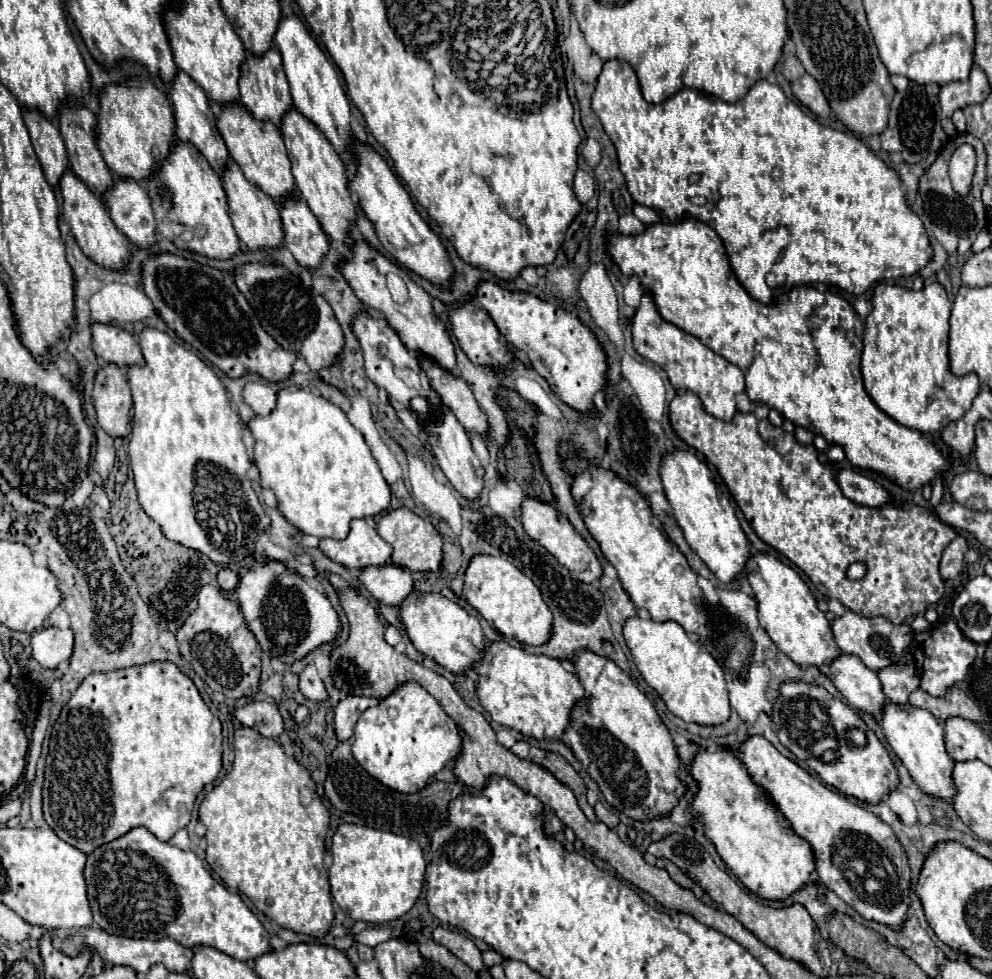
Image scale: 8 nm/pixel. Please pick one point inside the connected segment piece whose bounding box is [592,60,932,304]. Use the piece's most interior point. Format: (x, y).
(796, 202)

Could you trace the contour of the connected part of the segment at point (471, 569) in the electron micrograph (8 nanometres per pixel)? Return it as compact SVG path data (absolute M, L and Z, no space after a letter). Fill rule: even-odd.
M488 554L472 556L464 572L462 596L482 614L484 620L492 618L494 628L506 638L514 638L522 644L544 644L544 640L548 640L548 632L552 632L552 612L548 612L536 584L514 564L502 558Z

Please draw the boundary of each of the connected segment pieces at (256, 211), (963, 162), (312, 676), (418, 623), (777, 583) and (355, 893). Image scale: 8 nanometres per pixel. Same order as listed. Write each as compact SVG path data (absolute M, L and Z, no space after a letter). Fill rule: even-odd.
M228 162L228 168L224 168L220 172L220 178L222 178L226 198L228 198L228 214L232 218L232 224L234 224L238 238L250 250L280 246L284 242L284 230L282 230L282 224L280 224L280 214L278 214L278 206L276 206L274 198L270 198L256 184L248 182L236 162Z
M962 144L956 148L956 156L952 156L949 162L949 176L952 188L960 194L966 196L972 188L972 176L974 176L974 166L976 166L976 156L972 156L972 146Z
M308 664L302 670L302 674L300 674L300 690L312 702L324 702L324 700L328 700L328 692L326 692L324 682L320 680L314 664Z
M412 590L400 604L400 620L416 650L454 674L462 674L464 668L472 666L486 646L480 622L442 594Z
M754 552L744 566L744 574L758 602L758 620L784 654L788 654L796 664L812 664L818 668L820 664L830 664L836 656L840 656L840 648L836 648L832 630L828 628L830 622L824 612L818 610L810 588L792 566L766 552Z
M340 824L338 830L332 836L332 866L330 866L330 886L332 886L332 898L338 902L338 906L352 916L354 920L362 920L368 924L384 924L392 922L400 916L404 916L414 902L420 896L424 872L426 872L426 860L420 844L412 838L398 836L384 830L374 830L368 826L358 824Z

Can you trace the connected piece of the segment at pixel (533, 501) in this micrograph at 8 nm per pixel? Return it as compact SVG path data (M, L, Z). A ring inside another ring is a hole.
M526 496L522 500L520 512L522 512L520 518L522 518L522 526L524 526L526 534L532 540L536 540L540 546L544 546L564 568L568 568L572 572L572 576L576 576L578 580L588 582L588 584L602 576L602 566L600 566L596 554L592 552L592 548L584 542L584 538L578 532L574 532L568 518L564 514L560 514L554 506L546 504L546 502L538 500L538 498Z

